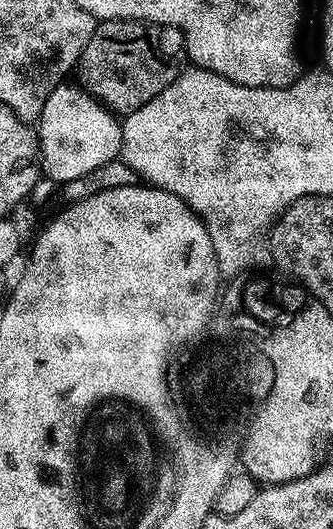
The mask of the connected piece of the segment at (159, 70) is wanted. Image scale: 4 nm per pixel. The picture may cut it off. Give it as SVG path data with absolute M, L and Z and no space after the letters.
M110 19L97 26L78 64L79 86L117 116L142 109L180 76L186 63L184 34L177 27L157 27L135 19Z

